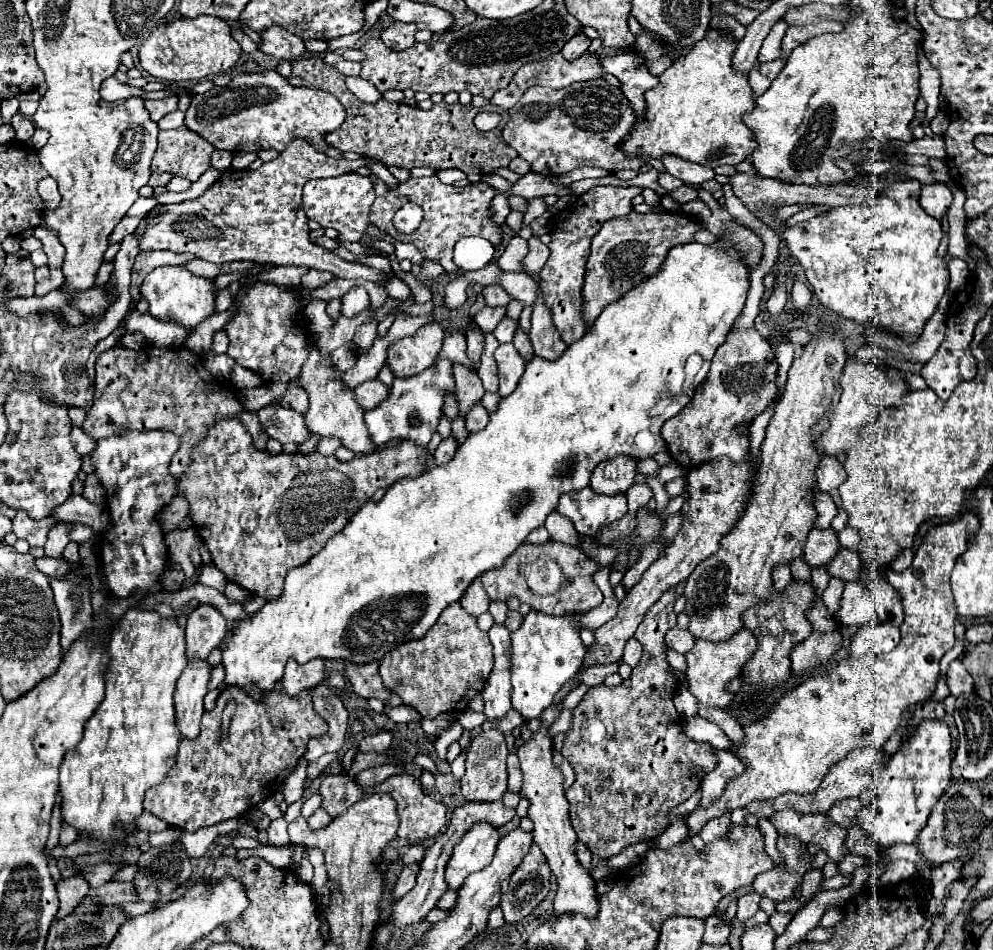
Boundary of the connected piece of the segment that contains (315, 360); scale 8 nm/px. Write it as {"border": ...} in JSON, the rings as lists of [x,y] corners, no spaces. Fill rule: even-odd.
{"border":[[[314,335],[308,337],[308,359],[302,365],[302,371],[298,375],[304,391],[310,397],[310,407],[304,415],[304,423],[312,433],[318,433],[322,437],[338,437],[342,439],[342,445],[348,447],[354,453],[370,453],[376,449],[376,445],[370,441],[368,431],[364,427],[364,409],[360,409],[360,405],[356,403],[354,391],[350,387],[346,387],[346,383],[342,381],[342,373],[336,371],[332,357],[330,355],[322,355]]]}

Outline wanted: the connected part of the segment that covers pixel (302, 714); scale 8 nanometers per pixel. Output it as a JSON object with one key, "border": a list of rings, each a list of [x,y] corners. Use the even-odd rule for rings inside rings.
{"border":[[[278,681],[274,689],[266,691],[260,701],[254,701],[242,687],[228,687],[218,695],[216,707],[204,711],[200,735],[184,739],[176,757],[172,773],[164,785],[146,793],[146,811],[168,821],[172,827],[184,831],[198,831],[204,825],[214,825],[224,819],[240,817],[244,811],[256,807],[260,801],[272,797],[288,773],[294,771],[298,759],[306,753],[312,737],[322,737],[328,723],[296,697],[290,697]],[[228,699],[238,703],[230,729],[222,735],[220,715]]]}

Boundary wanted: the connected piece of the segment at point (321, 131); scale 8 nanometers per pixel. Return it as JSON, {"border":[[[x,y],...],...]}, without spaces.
{"border":[[[268,69],[236,75],[226,87],[194,95],[186,111],[186,127],[200,133],[216,149],[226,151],[276,149],[280,153],[290,141],[304,139],[316,151],[326,153],[330,147],[326,135],[336,131],[344,123],[344,117],[346,111],[332,93],[294,87],[286,77]]]}

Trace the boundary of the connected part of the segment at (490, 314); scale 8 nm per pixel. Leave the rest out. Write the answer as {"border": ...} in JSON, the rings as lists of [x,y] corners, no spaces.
{"border":[[[484,307],[476,317],[474,321],[478,323],[478,327],[482,331],[494,331],[498,321],[506,315],[506,307]]]}

